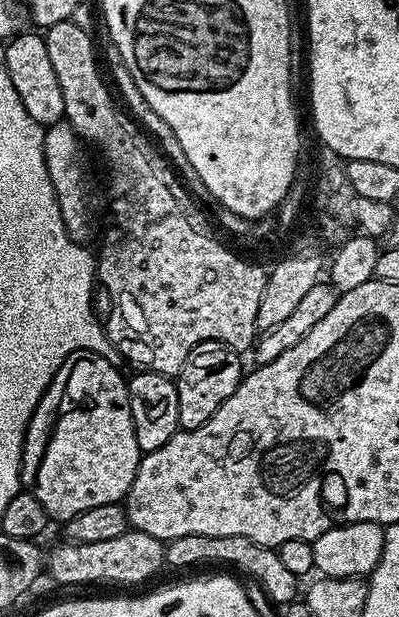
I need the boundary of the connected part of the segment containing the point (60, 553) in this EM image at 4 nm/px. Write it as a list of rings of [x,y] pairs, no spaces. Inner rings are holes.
[[[128,530],[117,538],[109,538],[109,542],[62,543],[49,552],[49,572],[51,568],[51,576],[59,584],[95,584],[98,580],[108,580],[111,584],[139,584],[142,580],[149,579],[159,567],[164,567],[165,564],[164,541],[144,532]]]

